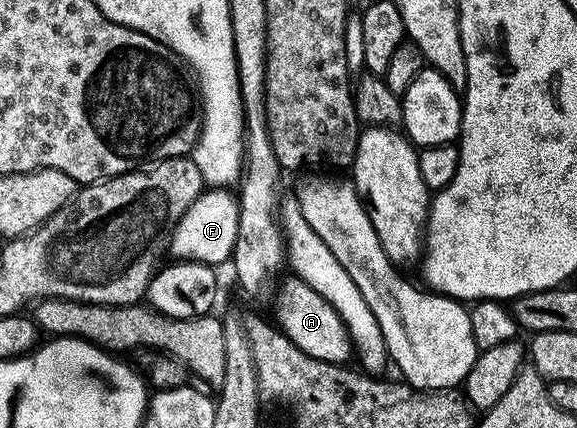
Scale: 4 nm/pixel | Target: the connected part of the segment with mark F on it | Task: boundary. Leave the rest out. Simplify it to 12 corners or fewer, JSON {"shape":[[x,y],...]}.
{"shape":[[228,189],[198,198],[172,227],[182,262],[221,268],[237,248],[241,203]]}

